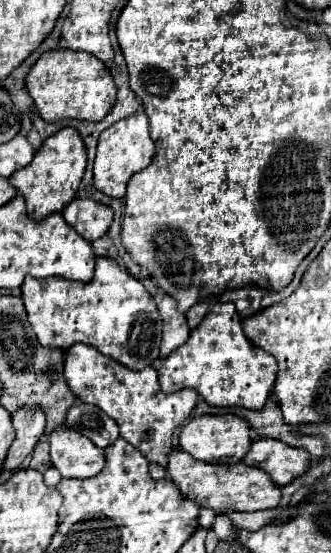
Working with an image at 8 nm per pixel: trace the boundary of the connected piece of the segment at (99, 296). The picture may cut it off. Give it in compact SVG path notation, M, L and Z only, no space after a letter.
M97 257L95 275L89 283L67 281L63 277L35 279L27 275L21 285L21 297L29 323L45 347L69 349L73 343L87 343L135 371L159 359L161 319L157 303L143 283L111 257Z

